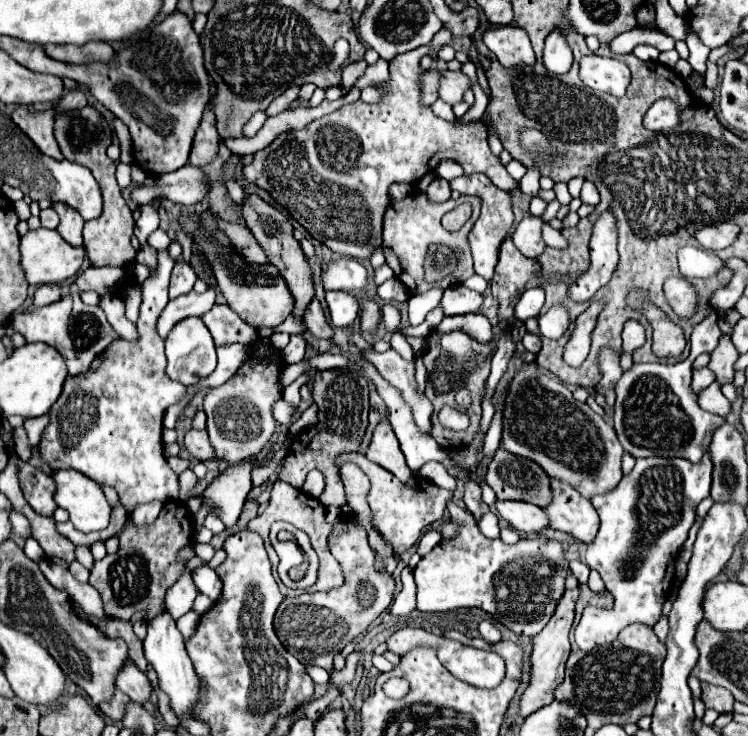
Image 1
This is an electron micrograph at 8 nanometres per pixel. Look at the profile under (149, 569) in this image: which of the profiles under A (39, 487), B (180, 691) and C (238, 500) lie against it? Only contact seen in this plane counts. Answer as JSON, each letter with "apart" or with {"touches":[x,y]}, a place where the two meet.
{"A":"apart","B":{"touches":[155,614]},"C":{"touches":[192,522]}}

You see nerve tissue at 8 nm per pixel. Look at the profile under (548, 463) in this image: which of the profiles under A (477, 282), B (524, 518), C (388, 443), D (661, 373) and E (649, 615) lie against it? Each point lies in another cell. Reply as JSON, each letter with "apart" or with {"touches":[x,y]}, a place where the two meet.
{"A":"apart","B":"apart","C":"apart","D":{"touches":[617,437]},"E":{"touches":[610,490]}}

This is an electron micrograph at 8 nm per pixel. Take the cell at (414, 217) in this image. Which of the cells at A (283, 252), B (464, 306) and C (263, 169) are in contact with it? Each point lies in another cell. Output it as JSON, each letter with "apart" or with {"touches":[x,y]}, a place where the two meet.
{"A":"apart","B":{"touches":[453,285]},"C":{"touches":[382,224]}}

